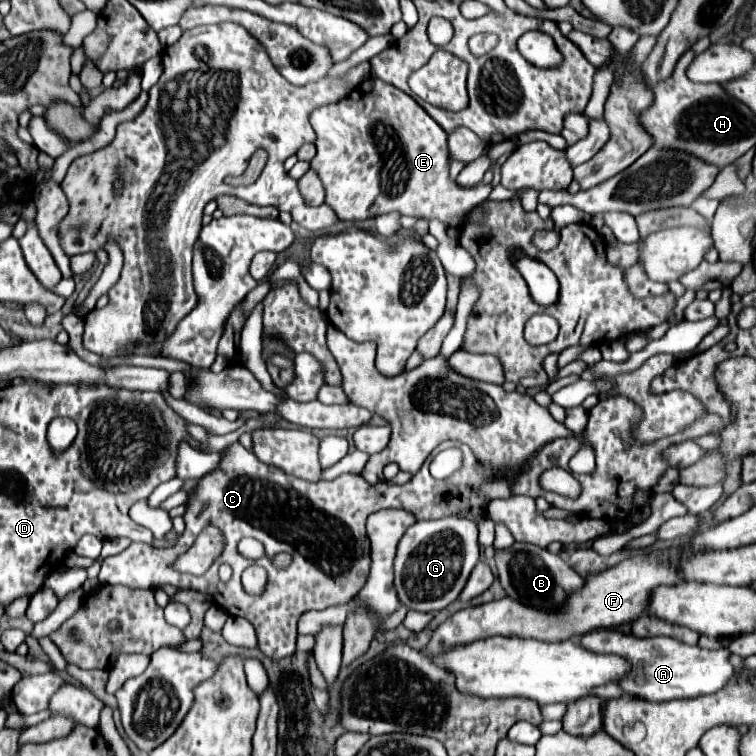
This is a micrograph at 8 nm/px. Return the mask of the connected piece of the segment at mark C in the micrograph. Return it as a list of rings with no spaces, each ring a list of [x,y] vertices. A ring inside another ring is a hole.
[[[234,442],[226,448],[220,466],[208,472],[198,486],[190,492],[186,502],[186,532],[170,548],[156,548],[142,542],[132,542],[124,552],[102,560],[98,580],[102,584],[124,584],[130,588],[158,588],[172,584],[178,590],[196,590],[208,594],[214,604],[224,608],[230,616],[246,618],[258,636],[260,650],[272,658],[284,658],[296,650],[296,622],[306,610],[324,610],[350,602],[366,584],[370,570],[370,548],[366,552],[366,518],[372,512],[384,508],[402,508],[412,512],[418,520],[442,518],[446,514],[462,514],[478,520],[486,514],[490,500],[478,496],[478,488],[484,482],[484,470],[478,466],[474,454],[464,448],[462,468],[446,480],[434,480],[428,472],[432,458],[444,448],[436,448],[424,462],[418,474],[414,474],[402,486],[388,486],[386,482],[368,484],[358,474],[342,474],[334,480],[306,482],[284,474],[276,466],[260,462],[250,450]],[[212,522],[228,540],[224,554],[212,564],[204,576],[176,572],[174,560],[186,552],[196,536]],[[244,536],[252,536],[264,544],[266,554],[258,560],[248,560],[238,552],[238,542]],[[276,552],[292,552],[292,566],[288,570],[276,570],[270,558]],[[228,562],[234,570],[230,582],[220,584],[218,566]],[[250,564],[258,564],[268,572],[268,584],[260,596],[246,594],[240,582],[240,574]]]

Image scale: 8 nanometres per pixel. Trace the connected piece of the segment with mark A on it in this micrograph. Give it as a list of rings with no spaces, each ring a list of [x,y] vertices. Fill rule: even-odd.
[[[594,630],[586,636],[578,638],[578,644],[582,648],[590,648],[590,652],[602,652],[602,654],[616,654],[624,660],[630,660],[634,664],[634,676],[630,680],[622,680],[618,684],[626,694],[648,698],[650,702],[668,702],[678,698],[698,698],[704,694],[718,692],[732,676],[734,668],[728,662],[730,652],[720,650],[702,650],[698,646],[688,646],[684,642],[678,642],[674,638],[634,638],[626,636],[622,632],[614,630]],[[642,674],[642,684],[640,684]]]

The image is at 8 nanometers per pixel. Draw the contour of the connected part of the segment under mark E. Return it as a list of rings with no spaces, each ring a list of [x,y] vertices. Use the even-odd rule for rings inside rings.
[[[368,76],[358,88],[336,104],[316,108],[310,116],[310,124],[316,132],[316,156],[310,166],[318,172],[324,190],[326,204],[336,212],[340,220],[356,222],[376,218],[380,214],[398,212],[414,216],[418,220],[440,220],[446,230],[452,228],[452,218],[466,216],[476,204],[490,196],[490,184],[480,182],[474,188],[462,188],[448,174],[446,156],[446,132],[428,116],[428,112],[406,92],[384,84],[382,80]]]

